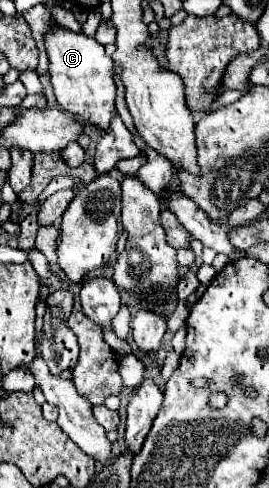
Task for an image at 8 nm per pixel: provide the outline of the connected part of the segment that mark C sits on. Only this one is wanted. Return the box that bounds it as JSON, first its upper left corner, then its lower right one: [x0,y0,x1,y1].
[45,27,115,131]

